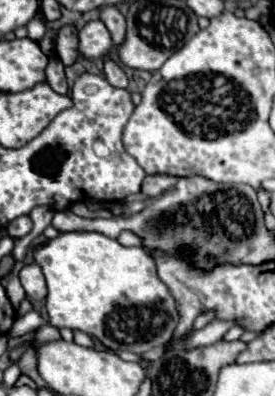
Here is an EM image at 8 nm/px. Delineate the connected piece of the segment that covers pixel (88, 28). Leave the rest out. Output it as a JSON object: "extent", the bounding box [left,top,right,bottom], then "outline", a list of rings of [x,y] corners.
{"extent":[79,20,113,60],"outline":[[[101,20],[87,22],[79,30],[79,52],[87,60],[97,60],[97,58],[105,56],[111,50],[111,46],[113,46],[111,34]]]}

